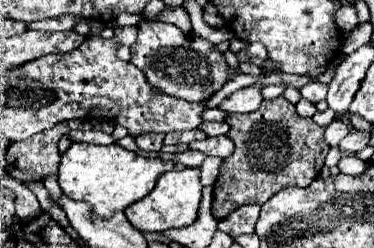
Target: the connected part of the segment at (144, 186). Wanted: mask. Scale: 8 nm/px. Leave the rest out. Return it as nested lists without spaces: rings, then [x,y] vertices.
[[[72,143],[62,153],[58,183],[68,197],[72,197],[74,201],[88,203],[90,213],[94,217],[108,219],[116,211],[122,211],[128,205],[146,197],[154,189],[156,179],[170,169],[174,169],[172,161],[162,161],[160,157],[142,157],[134,151],[120,147],[118,143],[112,143],[108,147]]]

